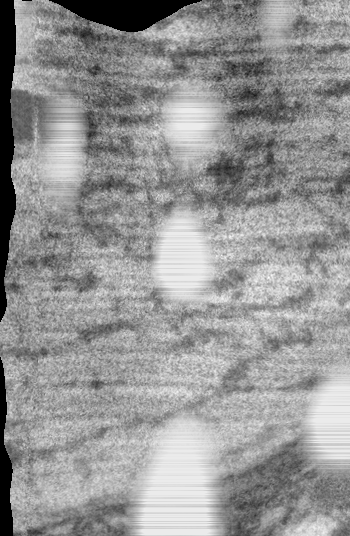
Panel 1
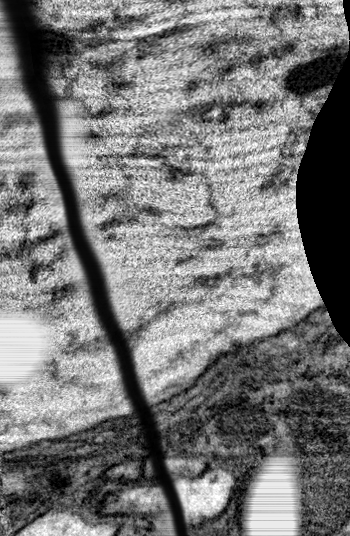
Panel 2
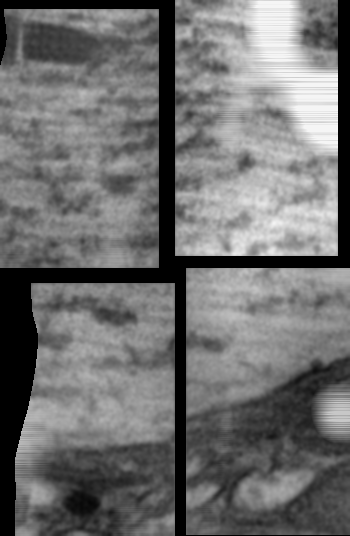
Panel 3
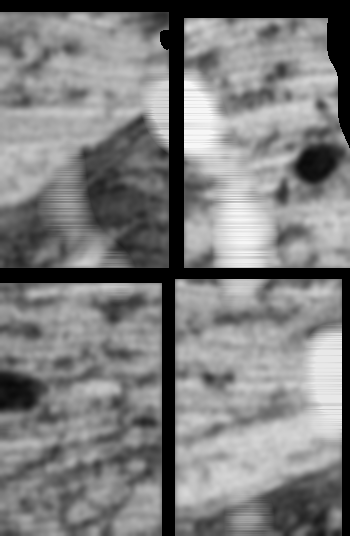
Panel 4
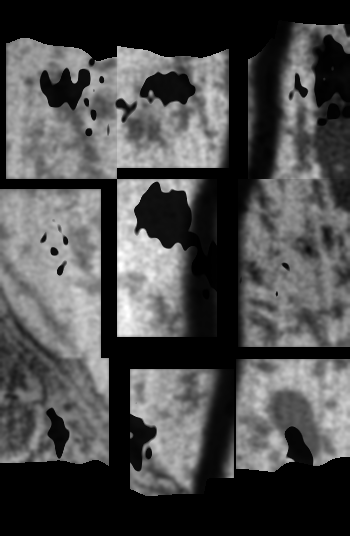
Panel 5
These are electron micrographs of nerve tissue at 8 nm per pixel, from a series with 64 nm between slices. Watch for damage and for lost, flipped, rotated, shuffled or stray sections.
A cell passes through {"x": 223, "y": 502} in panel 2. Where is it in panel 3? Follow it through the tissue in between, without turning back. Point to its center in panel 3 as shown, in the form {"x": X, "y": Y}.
{"x": 260, "y": 493}

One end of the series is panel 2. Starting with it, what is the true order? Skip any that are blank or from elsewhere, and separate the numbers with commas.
2, 5, 3, 4, 1

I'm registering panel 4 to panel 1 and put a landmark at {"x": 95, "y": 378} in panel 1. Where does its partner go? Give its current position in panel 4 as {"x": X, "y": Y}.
{"x": 205, "y": 371}

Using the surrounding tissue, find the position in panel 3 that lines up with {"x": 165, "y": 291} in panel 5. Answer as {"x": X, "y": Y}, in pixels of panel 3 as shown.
{"x": 265, "y": 294}

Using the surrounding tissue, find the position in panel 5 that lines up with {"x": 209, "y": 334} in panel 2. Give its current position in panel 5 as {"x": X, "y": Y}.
{"x": 81, "y": 356}

